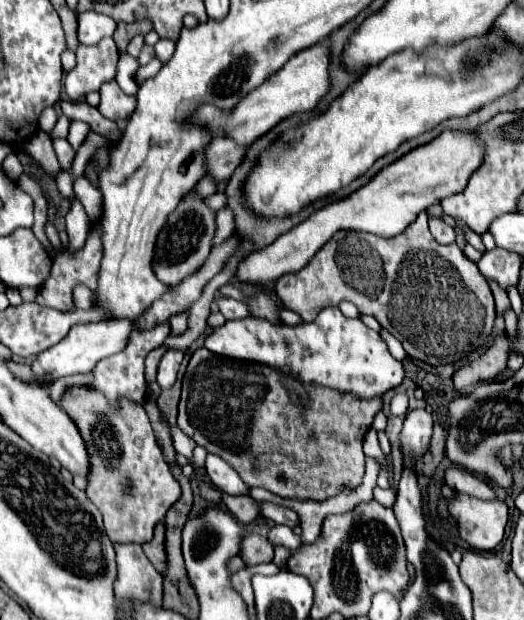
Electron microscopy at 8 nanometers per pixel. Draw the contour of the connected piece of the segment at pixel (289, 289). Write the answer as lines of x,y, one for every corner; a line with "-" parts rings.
425,210
395,238
379,238
367,232
339,230
305,268
293,274
283,274
275,284
275,292
283,300
285,308
295,310
305,322
313,322
323,308
349,300
363,314
373,316
385,330
389,330
403,344
409,358
433,366
457,362
471,350
483,346
495,318
495,302
485,276
479,272
477,264
459,250
457,244
443,246
431,236

